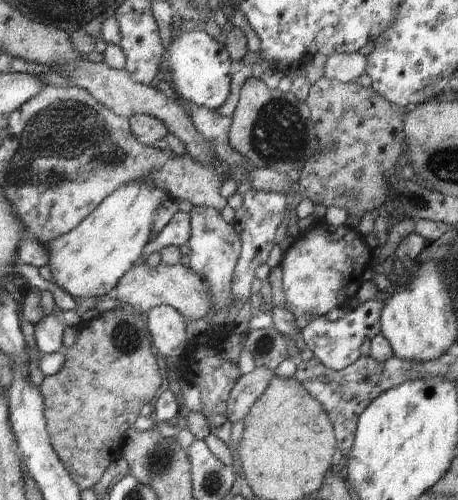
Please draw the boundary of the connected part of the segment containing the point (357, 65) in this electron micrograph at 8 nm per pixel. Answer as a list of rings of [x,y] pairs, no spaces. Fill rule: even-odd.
[[[359,52],[331,55],[325,63],[325,76],[342,83],[356,82],[367,68],[367,56]]]

